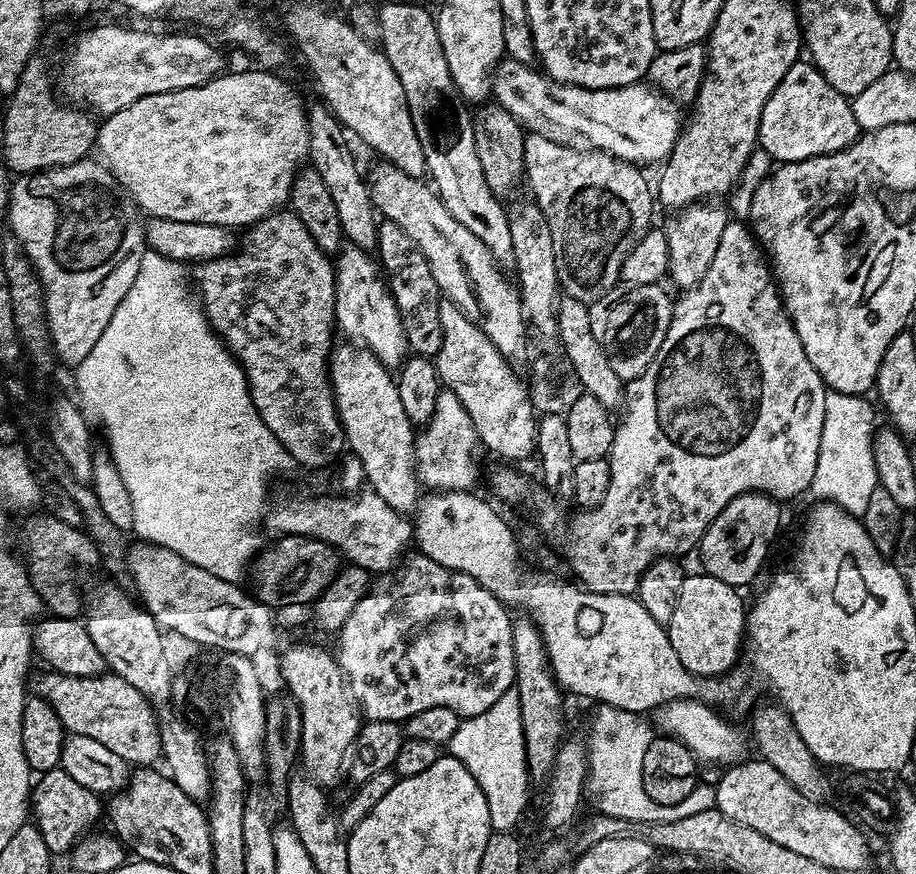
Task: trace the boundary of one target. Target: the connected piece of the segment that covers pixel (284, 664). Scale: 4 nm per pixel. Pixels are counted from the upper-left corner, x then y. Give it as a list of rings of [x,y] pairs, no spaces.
[[[296,644],[281,654],[280,676],[284,679],[285,686],[292,691],[291,699],[298,705],[300,713],[298,760],[301,765],[304,763],[303,775],[323,789],[331,789],[330,786],[339,778],[340,771],[345,771],[346,761],[349,759],[348,751],[353,751],[362,725],[361,713],[348,690],[344,673],[340,671],[340,665],[336,663],[336,657],[331,651],[326,652],[314,644]]]

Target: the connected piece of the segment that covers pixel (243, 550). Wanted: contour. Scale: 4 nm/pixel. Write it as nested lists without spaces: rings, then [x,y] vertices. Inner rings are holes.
[[[151,250],[145,251],[142,266],[138,266],[138,278],[134,278],[134,286],[130,286],[126,298],[122,298],[118,310],[114,310],[114,318],[110,318],[110,326],[102,330],[102,338],[98,338],[98,346],[94,346],[94,350],[90,350],[90,354],[86,354],[86,358],[82,358],[82,362],[75,365],[77,392],[75,395],[85,417],[93,425],[101,424],[104,427],[104,436],[108,439],[106,447],[118,474],[122,474],[122,482],[126,482],[126,490],[130,490],[130,503],[134,505],[132,532],[140,535],[137,537],[141,541],[157,544],[166,550],[174,550],[174,554],[186,558],[186,562],[194,562],[194,566],[202,566],[202,570],[210,570],[210,574],[235,584],[243,581],[243,576],[245,579],[252,561],[256,559],[262,547],[256,523],[259,520],[261,523],[266,516],[264,503],[268,500],[268,483],[271,482],[272,476],[294,468],[294,461],[292,455],[280,445],[278,438],[270,434],[266,422],[262,422],[248,389],[248,379],[240,369],[235,356],[228,351],[223,340],[208,324],[203,308],[190,291],[190,276],[186,268],[184,272],[184,268],[185,265],[179,260],[171,260]]]

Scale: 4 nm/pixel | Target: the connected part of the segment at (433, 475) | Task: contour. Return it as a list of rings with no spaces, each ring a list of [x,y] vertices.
[[[440,391],[434,414],[416,432],[416,479],[428,490],[466,492],[475,489],[476,479],[480,476],[480,452],[482,445],[474,430],[474,422],[470,422],[470,414],[466,414],[466,406],[458,402],[458,394]]]

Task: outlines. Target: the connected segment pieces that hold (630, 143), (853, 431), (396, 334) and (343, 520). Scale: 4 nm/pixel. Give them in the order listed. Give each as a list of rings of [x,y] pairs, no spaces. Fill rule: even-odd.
[[[507,58],[501,59],[500,63],[492,69],[490,79],[491,95],[495,103],[507,110],[517,124],[523,126],[529,133],[545,136],[560,144],[583,142],[589,149],[608,152],[628,164],[645,166],[644,164],[657,163],[656,165],[659,165],[667,160],[672,147],[676,144],[676,139],[680,136],[681,109],[663,92],[657,92],[655,88],[644,82],[627,84],[621,88],[579,88],[573,84],[560,84],[529,64]]]
[[[828,392],[817,469],[809,488],[815,499],[837,504],[857,518],[865,512],[872,491],[879,485],[872,448],[876,422],[874,410],[867,400],[864,396]]]
[[[345,243],[334,256],[336,269],[336,328],[344,331],[351,343],[367,348],[389,370],[399,369],[406,359],[408,343],[400,312],[388,290],[381,269],[365,249]]]
[[[371,490],[335,495],[296,496],[293,500],[284,500],[273,512],[271,509],[267,513],[266,524],[276,534],[318,538],[336,549],[348,564],[356,564],[370,574],[395,568],[414,540],[414,528],[409,517],[386,506],[386,502]]]

